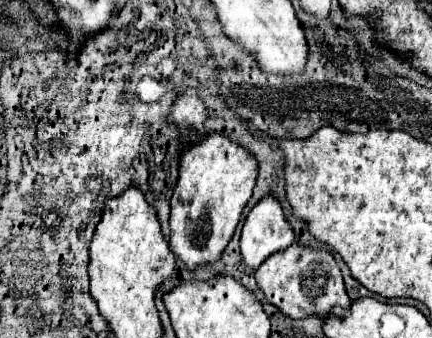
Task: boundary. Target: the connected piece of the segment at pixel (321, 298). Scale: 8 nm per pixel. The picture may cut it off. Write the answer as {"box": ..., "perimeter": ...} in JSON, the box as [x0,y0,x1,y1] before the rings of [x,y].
{"box":[256,242,352,320],"perimeter":[[[298,242],[266,258],[266,262],[256,270],[256,282],[270,304],[278,306],[286,316],[296,320],[308,314],[324,316],[334,304],[348,308],[352,302],[344,290],[342,274],[334,256],[326,250],[300,246]]]}

